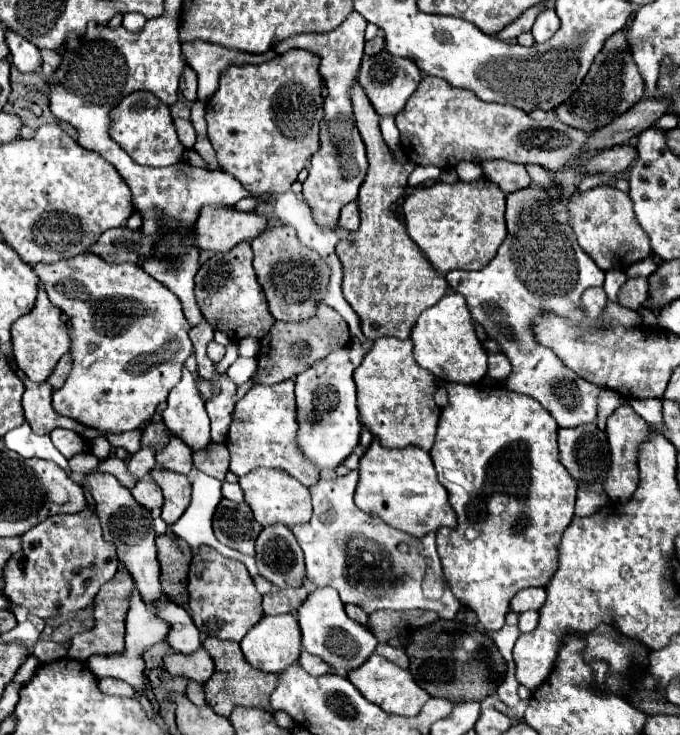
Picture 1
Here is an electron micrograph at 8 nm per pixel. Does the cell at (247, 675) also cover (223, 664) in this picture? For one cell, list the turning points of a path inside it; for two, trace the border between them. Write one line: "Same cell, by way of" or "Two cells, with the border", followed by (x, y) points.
Same cell, by way of (236, 664)

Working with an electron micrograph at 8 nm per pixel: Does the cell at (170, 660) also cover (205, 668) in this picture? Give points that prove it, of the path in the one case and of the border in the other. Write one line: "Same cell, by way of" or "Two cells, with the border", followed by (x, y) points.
Same cell, by way of (188, 661)

